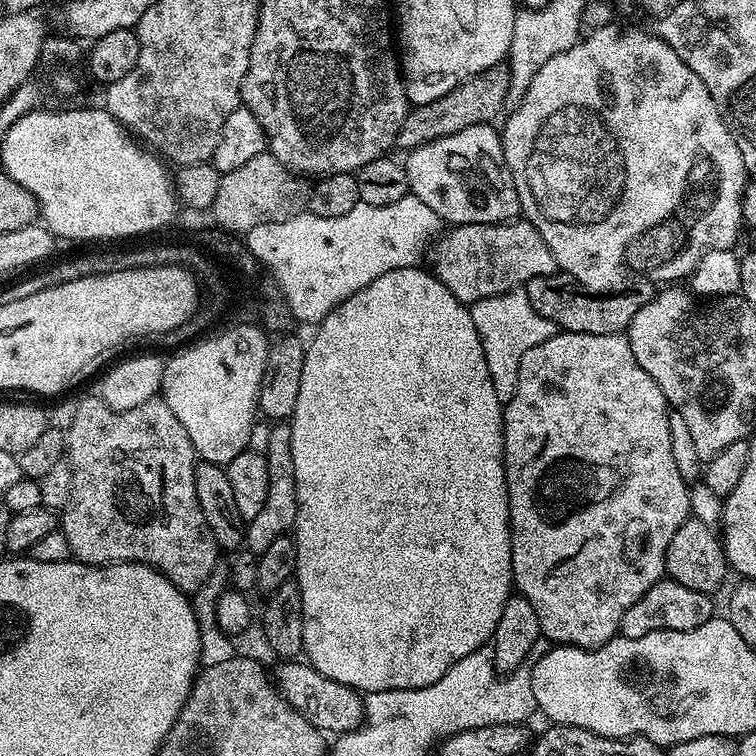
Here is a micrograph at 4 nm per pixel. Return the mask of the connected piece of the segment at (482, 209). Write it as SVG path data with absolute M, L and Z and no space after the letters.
M479 124L470 126L470 130L458 130L458 134L425 139L425 144L418 145L409 154L408 160L406 159L404 170L408 175L411 195L422 198L422 202L426 202L426 206L430 206L430 210L434 210L434 214L438 214L441 221L452 226L502 224L521 215L518 190L514 186L514 178L504 157L501 133L497 129L495 132L494 129L492 124Z

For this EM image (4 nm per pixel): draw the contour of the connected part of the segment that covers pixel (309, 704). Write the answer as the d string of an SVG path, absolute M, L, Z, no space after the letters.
M284 662L279 665L278 688L284 701L325 734L352 732L364 722L364 701L361 693L342 682L326 678L307 662Z

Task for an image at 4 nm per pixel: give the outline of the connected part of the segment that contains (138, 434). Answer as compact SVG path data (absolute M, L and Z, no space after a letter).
M99 395L88 396L72 412L72 421L66 427L66 459L72 467L72 489L70 490L70 502L64 507L58 520L59 531L63 532L66 542L70 544L72 556L81 564L151 564L160 569L162 575L168 581L185 594L199 593L200 587L206 578L209 578L211 570L218 559L218 549L214 534L210 534L210 526L206 526L206 518L202 518L202 506L198 506L198 494L194 490L194 470L197 465L196 448L190 442L182 422L174 418L170 406L163 398L153 398L142 402L142 406L134 406L134 410L122 410L115 412Z

